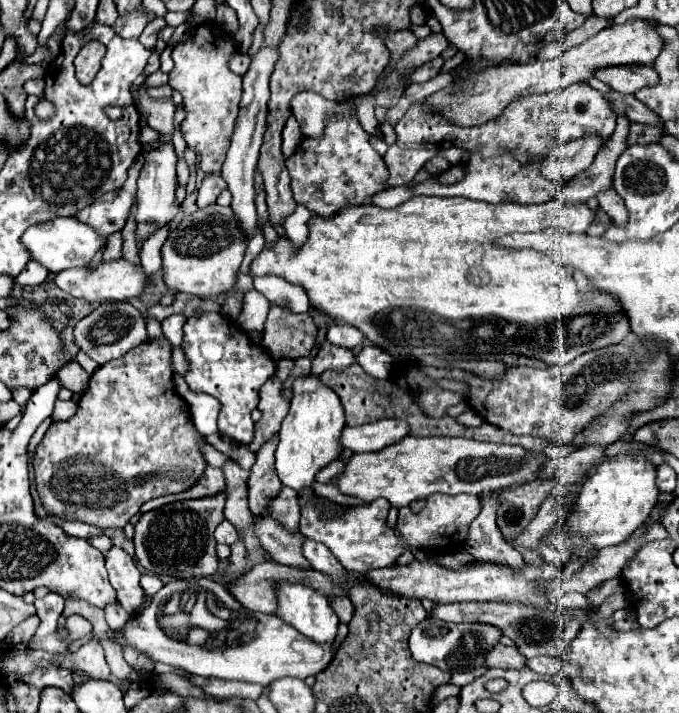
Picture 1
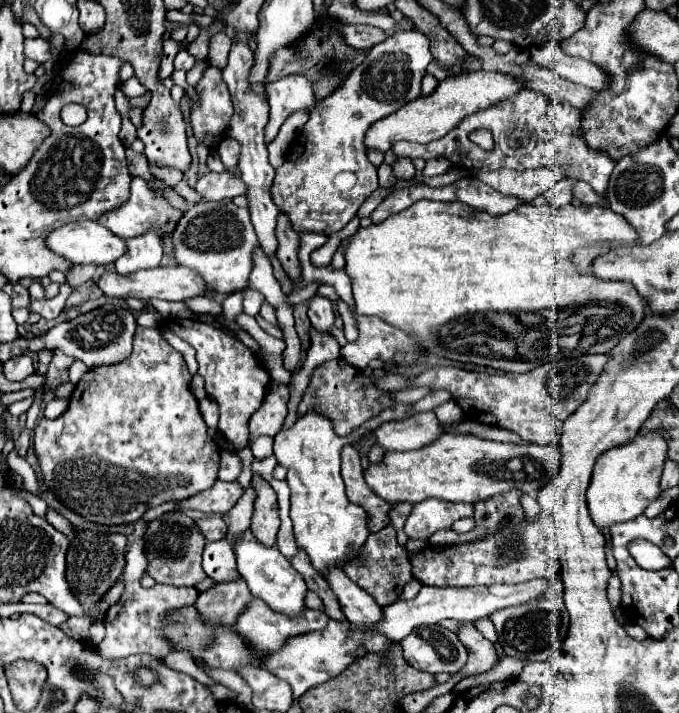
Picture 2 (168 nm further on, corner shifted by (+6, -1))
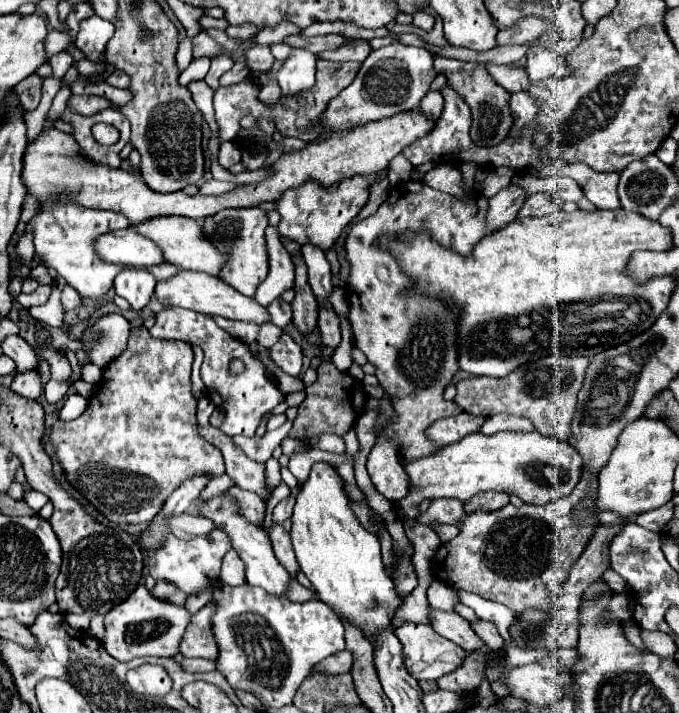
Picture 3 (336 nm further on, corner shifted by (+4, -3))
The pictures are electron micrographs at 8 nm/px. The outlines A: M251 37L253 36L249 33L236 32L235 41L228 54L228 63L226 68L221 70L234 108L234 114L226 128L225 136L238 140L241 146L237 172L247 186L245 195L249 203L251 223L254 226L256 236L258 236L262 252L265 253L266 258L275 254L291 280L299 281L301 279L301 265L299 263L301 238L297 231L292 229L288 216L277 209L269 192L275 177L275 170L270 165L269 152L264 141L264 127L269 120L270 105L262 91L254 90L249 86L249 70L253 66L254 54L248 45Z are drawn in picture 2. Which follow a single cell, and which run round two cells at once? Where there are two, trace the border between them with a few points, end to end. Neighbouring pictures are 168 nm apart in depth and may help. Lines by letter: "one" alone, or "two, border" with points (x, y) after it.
A: two, border (281, 212), (276, 218), (274, 229), (276, 237), (275, 254)

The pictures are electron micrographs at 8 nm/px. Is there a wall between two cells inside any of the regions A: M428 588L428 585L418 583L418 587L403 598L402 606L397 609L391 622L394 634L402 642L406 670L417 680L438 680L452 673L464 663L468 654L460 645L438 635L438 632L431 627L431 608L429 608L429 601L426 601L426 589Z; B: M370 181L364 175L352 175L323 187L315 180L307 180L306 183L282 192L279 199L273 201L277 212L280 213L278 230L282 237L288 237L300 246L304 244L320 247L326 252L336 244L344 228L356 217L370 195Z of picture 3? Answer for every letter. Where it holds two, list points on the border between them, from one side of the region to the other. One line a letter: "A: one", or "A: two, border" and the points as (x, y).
A: two, border (430, 624), (407, 622), (393, 628)
B: one

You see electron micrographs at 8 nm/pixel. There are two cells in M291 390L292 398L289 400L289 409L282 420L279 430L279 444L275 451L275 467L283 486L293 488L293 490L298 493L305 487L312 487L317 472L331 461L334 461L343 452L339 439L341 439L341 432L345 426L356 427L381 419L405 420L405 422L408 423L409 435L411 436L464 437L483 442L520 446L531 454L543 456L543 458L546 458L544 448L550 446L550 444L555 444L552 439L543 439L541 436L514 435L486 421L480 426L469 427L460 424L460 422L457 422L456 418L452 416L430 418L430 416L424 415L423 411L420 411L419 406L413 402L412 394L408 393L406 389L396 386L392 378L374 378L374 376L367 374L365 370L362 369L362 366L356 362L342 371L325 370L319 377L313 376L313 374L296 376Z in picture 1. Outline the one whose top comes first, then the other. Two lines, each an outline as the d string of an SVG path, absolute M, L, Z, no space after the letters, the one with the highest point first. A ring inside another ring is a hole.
M356 362L342 371L325 370L319 377L327 387L332 388L335 394L338 394L345 411L345 426L356 427L381 419L405 420L408 423L409 435L411 436L464 437L483 442L520 446L531 454L543 456L543 458L546 458L544 448L550 446L550 444L555 444L552 439L543 439L541 436L514 435L486 421L480 426L469 427L460 424L452 416L430 418L430 416L424 415L423 411L420 411L419 406L413 402L412 394L408 393L406 389L396 386L392 378L374 378L374 376L367 374L362 369L362 366Z
M313 374L296 376L291 390L289 409L279 430L275 467L283 486L300 493L303 488L312 487L317 472L343 452L339 439L345 427L345 411L338 394Z

